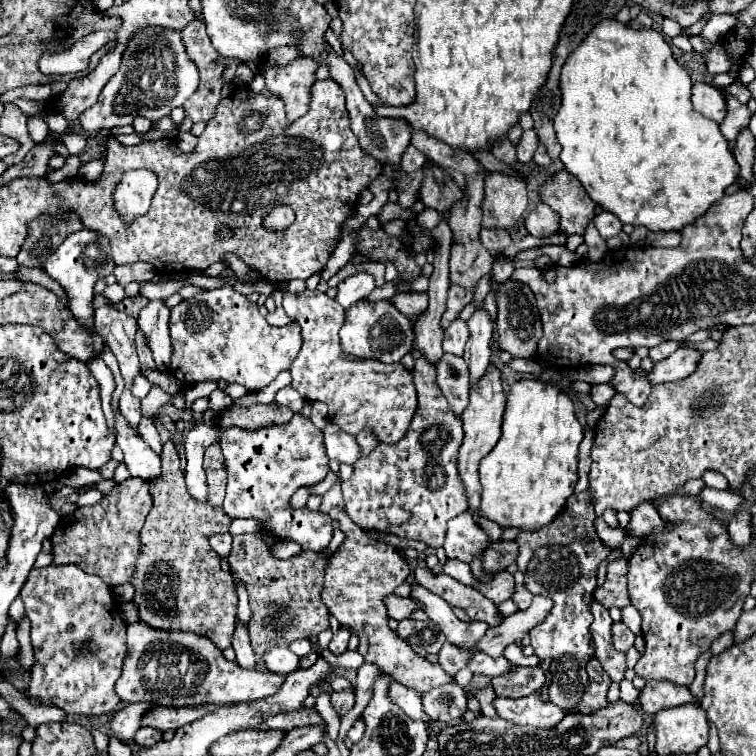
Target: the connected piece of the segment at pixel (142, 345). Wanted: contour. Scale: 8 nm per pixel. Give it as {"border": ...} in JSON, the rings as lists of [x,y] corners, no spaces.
{"border":[[[138,331],[138,333],[136,333],[136,349],[138,349],[140,363],[142,363],[144,367],[156,369],[156,363],[154,363],[154,359],[152,359],[152,351],[150,351],[150,347],[148,347],[148,343],[146,343],[144,339],[146,339],[146,337],[144,337],[144,333],[142,333],[142,331]]]}

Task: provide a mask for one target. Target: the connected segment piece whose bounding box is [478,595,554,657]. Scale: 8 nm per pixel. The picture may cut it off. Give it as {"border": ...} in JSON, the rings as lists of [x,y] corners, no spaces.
{"border":[[[540,595],[534,597],[528,609],[504,617],[500,625],[490,627],[478,647],[482,647],[482,651],[486,651],[490,657],[500,657],[510,643],[520,643],[532,627],[542,623],[546,615],[552,611],[552,605],[554,603],[550,597],[540,597]]]}

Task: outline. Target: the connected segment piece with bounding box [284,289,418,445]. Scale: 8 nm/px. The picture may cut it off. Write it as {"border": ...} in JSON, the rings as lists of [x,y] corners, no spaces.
{"border":[[[306,289],[294,295],[286,291],[284,311],[302,329],[302,349],[290,367],[290,387],[294,387],[308,401],[326,403],[330,421],[342,431],[350,435],[374,431],[378,441],[388,445],[398,443],[406,435],[418,407],[412,371],[408,371],[402,363],[386,365],[382,361],[358,359],[344,353],[338,337],[344,323],[344,309],[326,293]]]}

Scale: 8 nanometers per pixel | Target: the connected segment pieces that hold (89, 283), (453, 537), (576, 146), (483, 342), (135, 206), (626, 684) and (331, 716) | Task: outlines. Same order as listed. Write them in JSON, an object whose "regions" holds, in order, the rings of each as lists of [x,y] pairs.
{"regions":[[[[80,229],[72,235],[68,235],[64,239],[64,243],[56,249],[56,253],[52,253],[44,265],[46,273],[56,279],[64,289],[66,295],[70,299],[70,311],[72,315],[76,315],[76,319],[86,325],[92,327],[92,297],[94,297],[94,283],[98,279],[104,279],[106,275],[110,275],[114,271],[114,261],[110,259],[110,249],[106,243],[106,237],[100,233],[94,233],[90,229]]],[[[470,511],[460,513],[448,523],[444,551],[450,559],[462,559],[470,563],[470,559],[482,553],[488,547],[488,535],[478,527]]],[[[616,17],[602,19],[600,23],[596,23],[592,27],[592,31],[582,39],[582,43],[568,55],[566,63],[562,65],[560,93],[562,93],[562,105],[560,105],[560,111],[554,117],[554,129],[556,129],[560,145],[562,145],[560,161],[564,163],[564,169],[568,173],[572,173],[582,183],[582,187],[586,189],[590,199],[596,205],[600,205],[602,209],[618,215],[618,219],[622,223],[630,223],[634,227],[644,225],[650,231],[680,231],[686,223],[692,223],[698,215],[704,215],[714,201],[722,199],[724,189],[728,185],[732,185],[738,177],[738,163],[736,163],[734,155],[730,153],[724,135],[720,133],[718,123],[698,115],[698,111],[692,109],[692,101],[690,101],[692,81],[690,81],[690,75],[674,59],[672,45],[656,29],[630,29],[628,23],[620,23]]],[[[482,305],[468,321],[468,329],[470,329],[470,339],[464,349],[464,361],[468,363],[470,369],[470,385],[476,385],[492,363],[492,349],[490,349],[492,323]]],[[[128,171],[120,187],[114,191],[116,207],[124,219],[134,219],[148,211],[150,199],[156,191],[156,175],[150,171]]],[[[624,679],[624,681],[620,683],[620,699],[622,699],[622,701],[636,705],[636,703],[638,703],[638,695],[640,695],[640,689],[636,689],[636,687],[632,685],[632,681]]],[[[326,691],[320,693],[320,705],[316,705],[316,711],[318,711],[320,717],[328,723],[328,727],[332,727],[332,729],[328,731],[328,737],[336,741],[338,729],[340,729],[340,717],[338,717],[338,713],[332,709],[332,705],[330,705],[330,693],[326,693]]]]}

